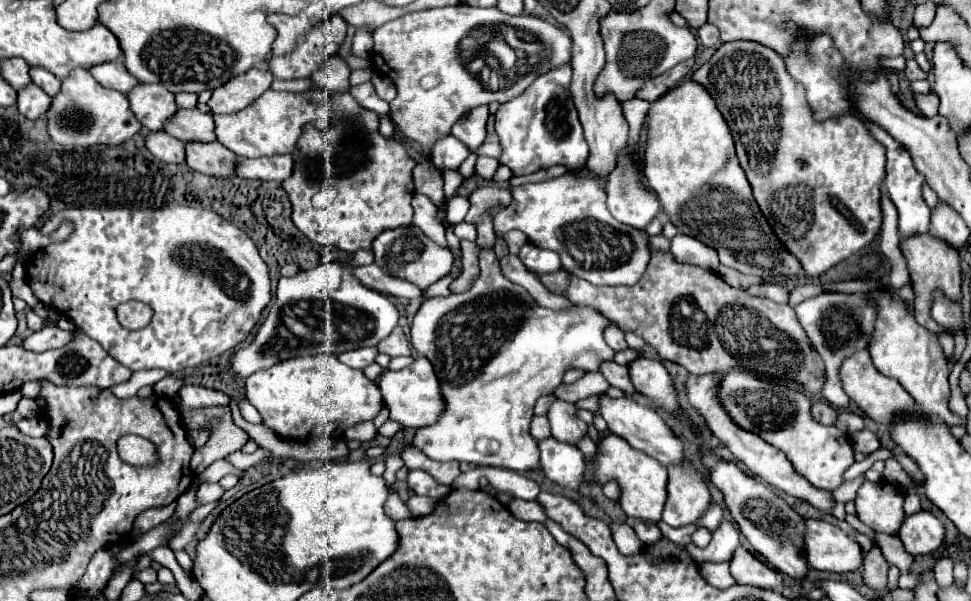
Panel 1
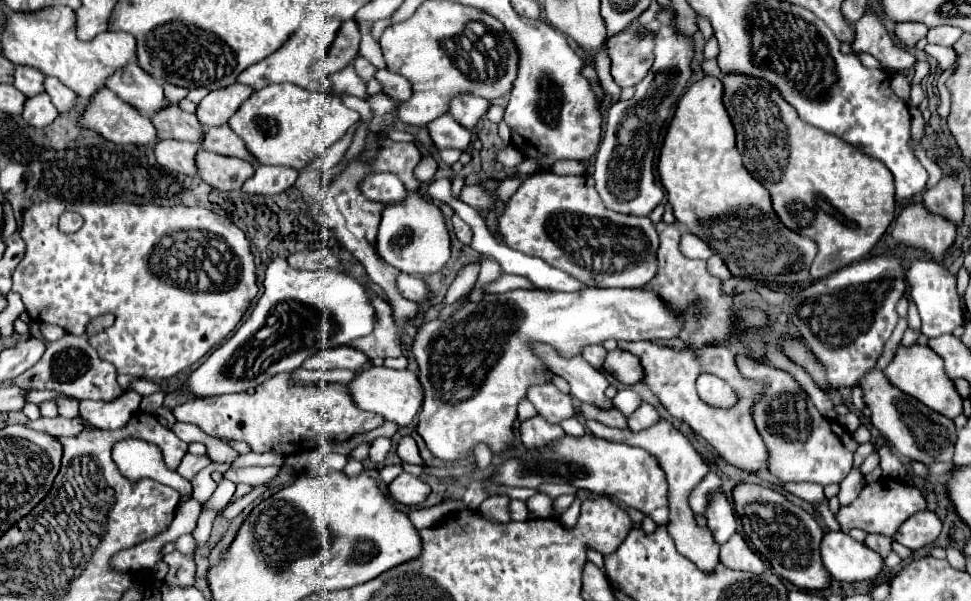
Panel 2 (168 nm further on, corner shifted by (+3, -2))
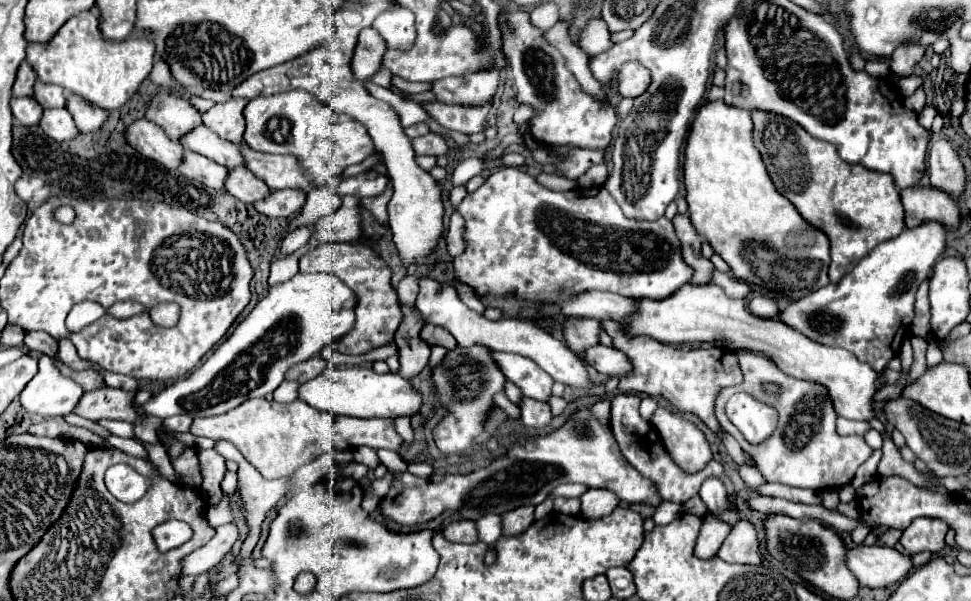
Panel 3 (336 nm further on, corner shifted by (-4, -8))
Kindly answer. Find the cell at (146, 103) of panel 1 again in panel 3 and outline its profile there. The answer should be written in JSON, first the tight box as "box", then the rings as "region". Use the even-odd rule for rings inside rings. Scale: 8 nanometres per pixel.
{"box":[178,126,244,168],"region":[[[196,126],[190,134],[186,134],[186,138],[180,138],[178,142],[184,148],[188,148],[196,154],[202,154],[226,168],[234,168],[234,166],[244,164],[240,152],[238,152],[238,144],[218,138],[218,134],[210,132],[206,126]]]}

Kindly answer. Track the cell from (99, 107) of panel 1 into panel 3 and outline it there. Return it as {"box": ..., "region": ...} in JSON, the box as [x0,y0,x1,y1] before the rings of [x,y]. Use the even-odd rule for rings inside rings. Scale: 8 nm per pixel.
{"box":[126,118,184,170],"region":[[[146,118],[134,120],[126,128],[126,142],[142,156],[156,160],[170,170],[174,170],[180,164],[184,152],[184,148],[178,142],[170,140],[158,124]]]}

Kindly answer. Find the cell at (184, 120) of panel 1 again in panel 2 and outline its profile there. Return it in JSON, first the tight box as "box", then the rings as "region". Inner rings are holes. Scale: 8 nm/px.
{"box":[203,126,257,164],"region":[[[217,126],[217,128],[205,128],[207,140],[203,140],[205,150],[213,150],[223,156],[233,156],[247,160],[249,164],[257,164],[255,156],[245,148],[243,140],[229,128],[229,126]]]}

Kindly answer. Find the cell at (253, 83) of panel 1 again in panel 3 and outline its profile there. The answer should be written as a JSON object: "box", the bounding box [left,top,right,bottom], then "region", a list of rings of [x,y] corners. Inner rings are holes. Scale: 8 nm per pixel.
{"box":[202,98,248,142],"region":[[[230,98],[228,102],[214,104],[208,112],[202,114],[202,124],[228,142],[242,142],[242,134],[244,134],[242,112],[246,104],[248,100],[244,98]]]}

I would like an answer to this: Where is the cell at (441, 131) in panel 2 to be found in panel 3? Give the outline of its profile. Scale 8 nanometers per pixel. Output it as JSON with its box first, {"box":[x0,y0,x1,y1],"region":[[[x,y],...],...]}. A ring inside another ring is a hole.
{"box":[422,102,490,136],"region":[[[422,102],[422,108],[446,130],[462,132],[466,136],[482,132],[486,116],[490,112],[488,106],[444,106],[440,102]]]}

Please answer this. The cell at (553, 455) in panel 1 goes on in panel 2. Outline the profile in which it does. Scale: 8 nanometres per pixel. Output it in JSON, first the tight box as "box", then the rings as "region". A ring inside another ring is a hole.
{"box":[519,414,565,448],"region":[[[541,414],[529,420],[523,420],[519,426],[519,432],[525,448],[541,448],[543,444],[549,444],[551,440],[557,440],[557,436],[565,434],[559,424],[547,422]]]}

